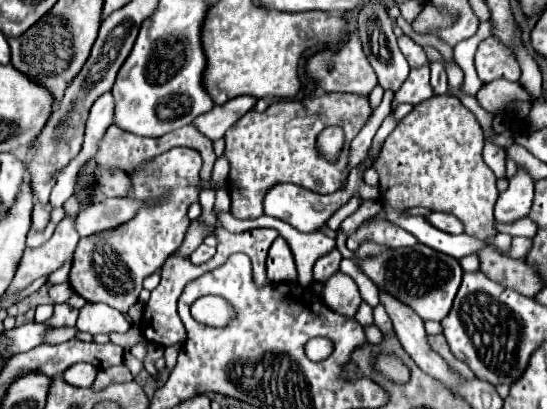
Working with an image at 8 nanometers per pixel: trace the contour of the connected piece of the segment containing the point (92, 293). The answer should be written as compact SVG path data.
M175 147L141 164L129 174L133 189L128 197L154 202L155 206L139 210L129 222L113 230L79 240L69 272L69 286L73 292L83 296L87 302L105 302L119 312L127 312L139 298L143 278L157 272L165 258L181 246L191 222L187 218L187 208L197 202L201 190L202 164L202 158L195 150Z

